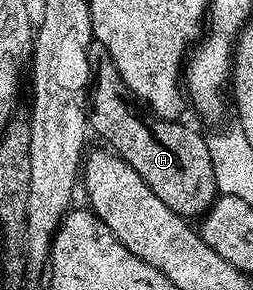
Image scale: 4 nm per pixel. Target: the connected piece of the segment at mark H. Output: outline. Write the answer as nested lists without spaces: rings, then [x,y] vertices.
[[[91,42],[88,61],[92,80],[88,88],[88,121],[93,130],[95,127],[110,141],[114,146],[111,148],[146,182],[148,189],[168,205],[168,209],[183,217],[205,215],[220,194],[207,136],[193,131],[178,119],[155,119],[148,117],[145,110],[137,111],[135,100],[104,45]]]

